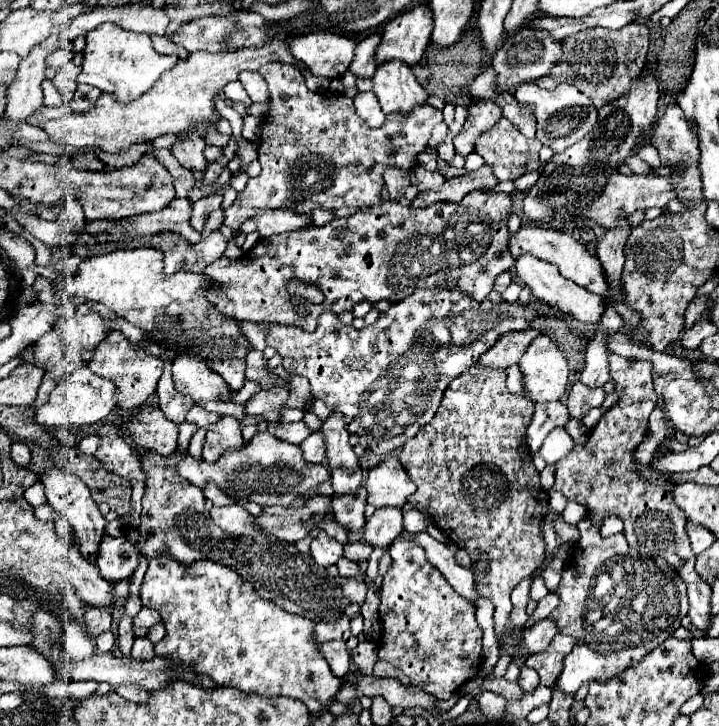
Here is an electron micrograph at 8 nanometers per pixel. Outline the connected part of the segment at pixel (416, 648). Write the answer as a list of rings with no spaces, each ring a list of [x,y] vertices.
[[[404,531],[388,549],[392,565],[384,575],[380,587],[382,635],[378,641],[378,659],[392,663],[412,679],[412,687],[418,687],[436,699],[450,699],[466,681],[474,679],[470,671],[476,671],[482,661],[482,635],[474,619],[474,605],[460,597],[444,579],[444,575],[424,557],[424,549],[412,541],[412,535]]]

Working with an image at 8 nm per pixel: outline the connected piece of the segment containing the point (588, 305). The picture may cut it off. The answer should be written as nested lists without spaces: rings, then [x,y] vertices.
[[[524,255],[524,257],[518,257],[516,259],[516,277],[528,285],[532,289],[532,295],[538,299],[538,301],[544,301],[552,307],[558,307],[560,311],[566,311],[566,313],[572,313],[572,317],[576,317],[578,321],[584,321],[584,323],[598,323],[600,321],[600,315],[604,315],[604,305],[606,305],[606,299],[600,297],[600,295],[594,295],[594,293],[588,293],[588,289],[576,285],[574,281],[568,281],[560,275],[560,271],[556,269],[556,265],[548,265],[546,261],[540,261],[532,255]]]

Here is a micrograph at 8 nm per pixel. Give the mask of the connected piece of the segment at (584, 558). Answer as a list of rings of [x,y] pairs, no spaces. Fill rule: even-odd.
[[[586,517],[578,525],[580,539],[578,547],[570,555],[570,567],[564,569],[560,585],[554,589],[554,593],[560,597],[558,607],[552,611],[552,619],[556,621],[556,627],[560,633],[576,637],[576,645],[572,653],[564,659],[564,671],[562,679],[558,679],[556,687],[564,693],[576,693],[580,685],[590,681],[608,681],[616,673],[622,673],[624,669],[636,665],[646,653],[650,653],[654,647],[658,647],[662,641],[666,641],[678,627],[680,619],[688,613],[688,599],[686,599],[686,585],[684,579],[672,569],[662,557],[642,559],[638,553],[630,549],[626,543],[624,533],[602,537],[600,529],[592,525],[592,519]],[[644,593],[644,605],[640,613],[634,613],[630,609],[630,599]]]

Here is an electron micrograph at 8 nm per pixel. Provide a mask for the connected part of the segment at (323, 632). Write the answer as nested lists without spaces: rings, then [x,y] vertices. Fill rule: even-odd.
[[[342,615],[336,621],[320,621],[314,627],[314,639],[320,641],[332,641],[332,639],[340,639],[346,643],[348,649],[354,649],[358,645],[358,639],[350,633],[350,617]]]

